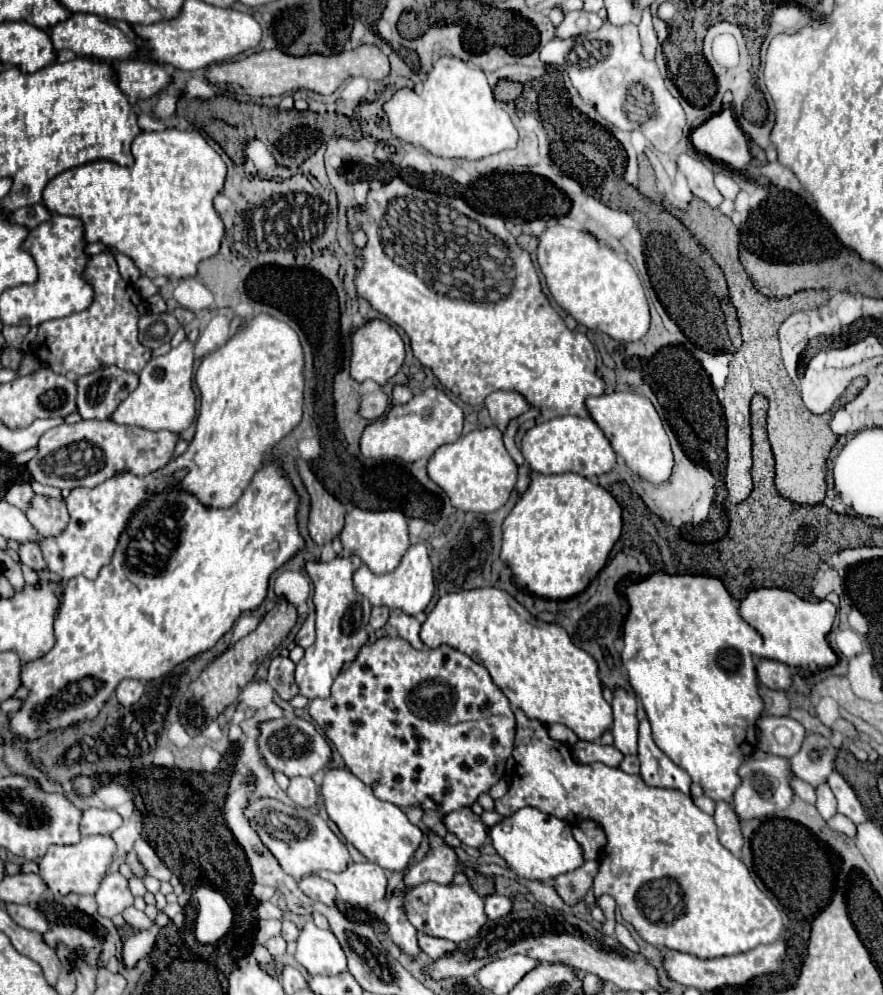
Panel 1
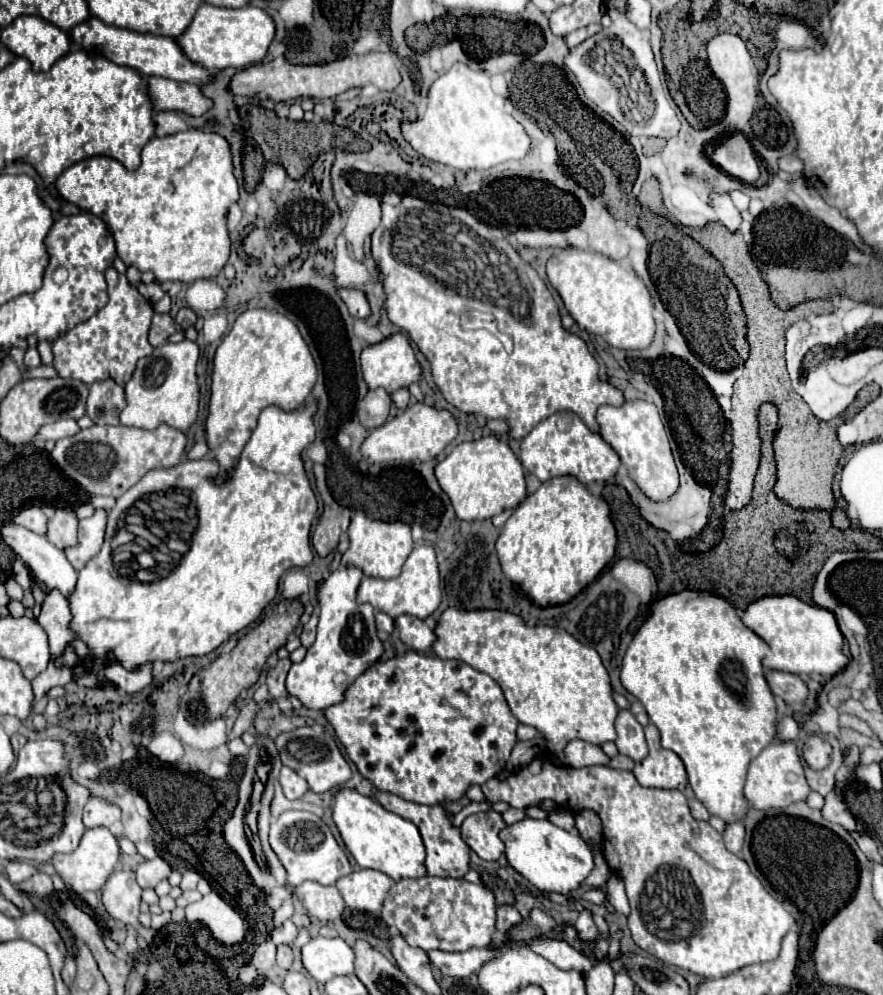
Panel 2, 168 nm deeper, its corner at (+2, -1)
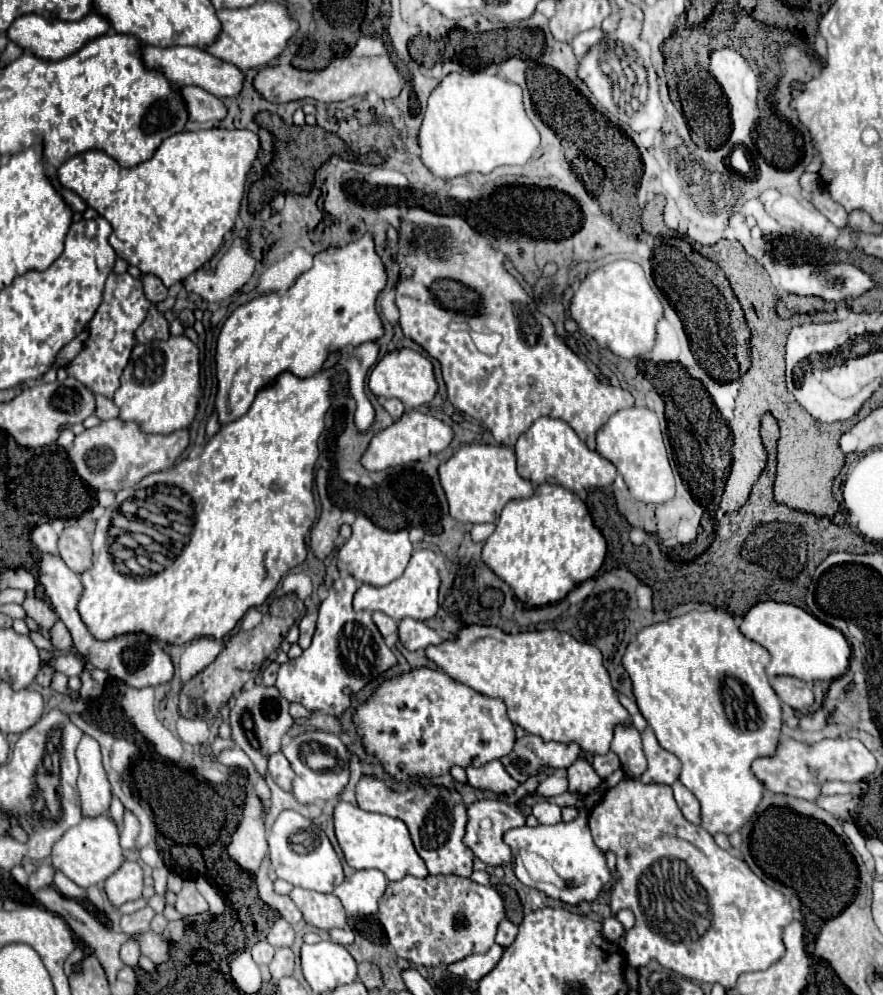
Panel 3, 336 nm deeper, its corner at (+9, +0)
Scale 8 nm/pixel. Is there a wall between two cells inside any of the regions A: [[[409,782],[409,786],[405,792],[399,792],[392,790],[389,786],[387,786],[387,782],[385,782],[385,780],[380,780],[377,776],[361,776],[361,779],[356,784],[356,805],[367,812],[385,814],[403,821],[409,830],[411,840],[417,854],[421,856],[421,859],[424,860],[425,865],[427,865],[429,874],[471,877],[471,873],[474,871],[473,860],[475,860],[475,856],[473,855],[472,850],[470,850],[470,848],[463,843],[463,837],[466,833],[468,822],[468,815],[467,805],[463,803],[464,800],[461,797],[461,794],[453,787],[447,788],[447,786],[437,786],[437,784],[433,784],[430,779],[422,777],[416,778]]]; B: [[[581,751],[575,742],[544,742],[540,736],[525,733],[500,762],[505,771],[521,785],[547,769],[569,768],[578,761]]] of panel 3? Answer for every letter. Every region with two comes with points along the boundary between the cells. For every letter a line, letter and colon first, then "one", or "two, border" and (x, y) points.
A: one
B: one

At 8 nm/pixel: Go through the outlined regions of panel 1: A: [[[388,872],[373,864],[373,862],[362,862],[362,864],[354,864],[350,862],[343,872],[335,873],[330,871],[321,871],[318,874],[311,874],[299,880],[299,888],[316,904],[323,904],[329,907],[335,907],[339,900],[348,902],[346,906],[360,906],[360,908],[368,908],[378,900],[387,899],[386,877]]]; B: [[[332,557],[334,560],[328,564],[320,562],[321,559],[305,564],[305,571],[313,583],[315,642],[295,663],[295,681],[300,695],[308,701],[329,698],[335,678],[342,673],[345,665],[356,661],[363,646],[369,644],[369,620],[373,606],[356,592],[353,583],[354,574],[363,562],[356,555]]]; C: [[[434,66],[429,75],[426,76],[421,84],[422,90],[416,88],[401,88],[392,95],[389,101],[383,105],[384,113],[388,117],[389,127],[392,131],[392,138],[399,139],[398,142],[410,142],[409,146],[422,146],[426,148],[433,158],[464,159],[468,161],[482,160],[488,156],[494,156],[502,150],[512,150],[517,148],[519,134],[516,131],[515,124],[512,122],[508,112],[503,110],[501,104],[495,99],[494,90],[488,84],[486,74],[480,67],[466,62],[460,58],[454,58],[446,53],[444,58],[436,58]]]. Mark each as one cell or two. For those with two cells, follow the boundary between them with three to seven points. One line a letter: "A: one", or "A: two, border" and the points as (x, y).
A: two, border (318, 873), (335, 887), (338, 900)
B: one
C: one

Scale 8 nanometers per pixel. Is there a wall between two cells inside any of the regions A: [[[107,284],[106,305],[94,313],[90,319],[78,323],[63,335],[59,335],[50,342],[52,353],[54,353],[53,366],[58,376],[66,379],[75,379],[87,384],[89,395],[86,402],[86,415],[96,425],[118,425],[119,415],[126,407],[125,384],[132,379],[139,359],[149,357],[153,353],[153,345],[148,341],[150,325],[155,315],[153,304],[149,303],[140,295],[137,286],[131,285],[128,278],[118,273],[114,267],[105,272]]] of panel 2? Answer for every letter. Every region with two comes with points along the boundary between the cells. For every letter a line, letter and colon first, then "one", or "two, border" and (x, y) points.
A: two, border (88, 385), (108, 377), (124, 385)

